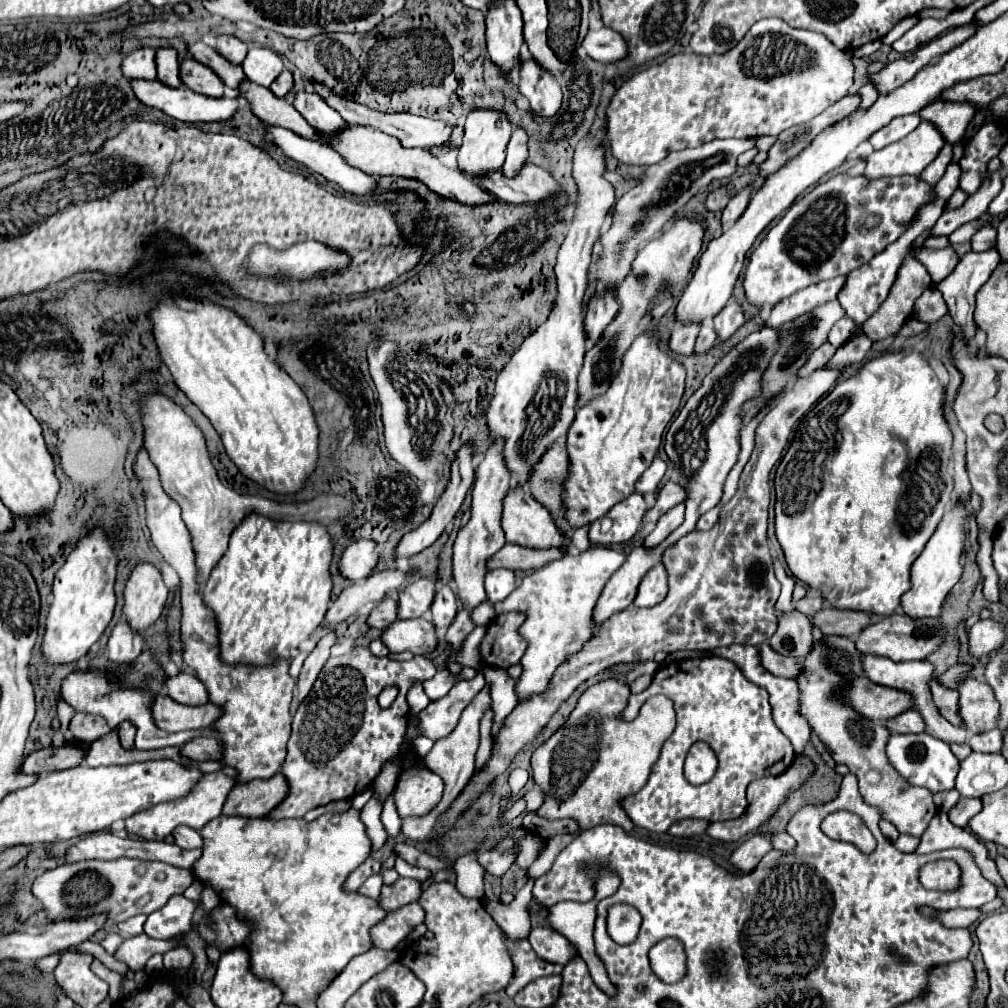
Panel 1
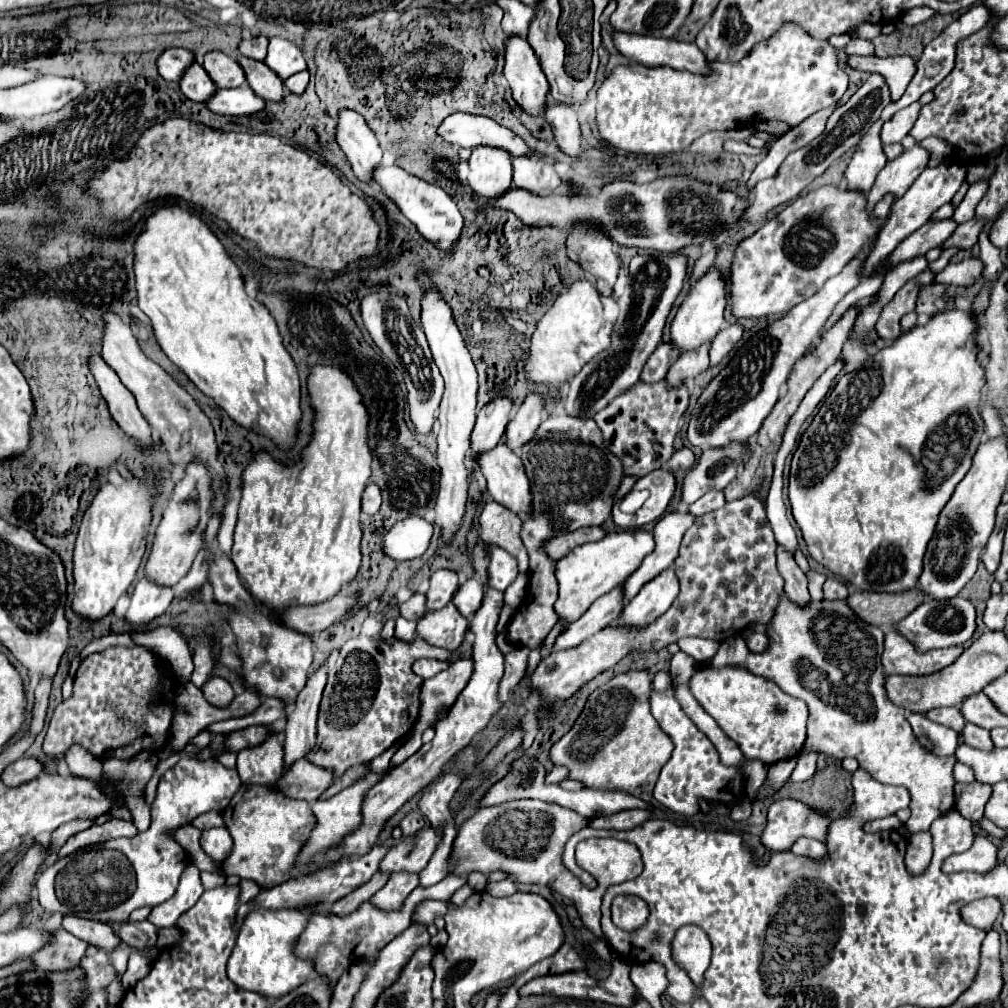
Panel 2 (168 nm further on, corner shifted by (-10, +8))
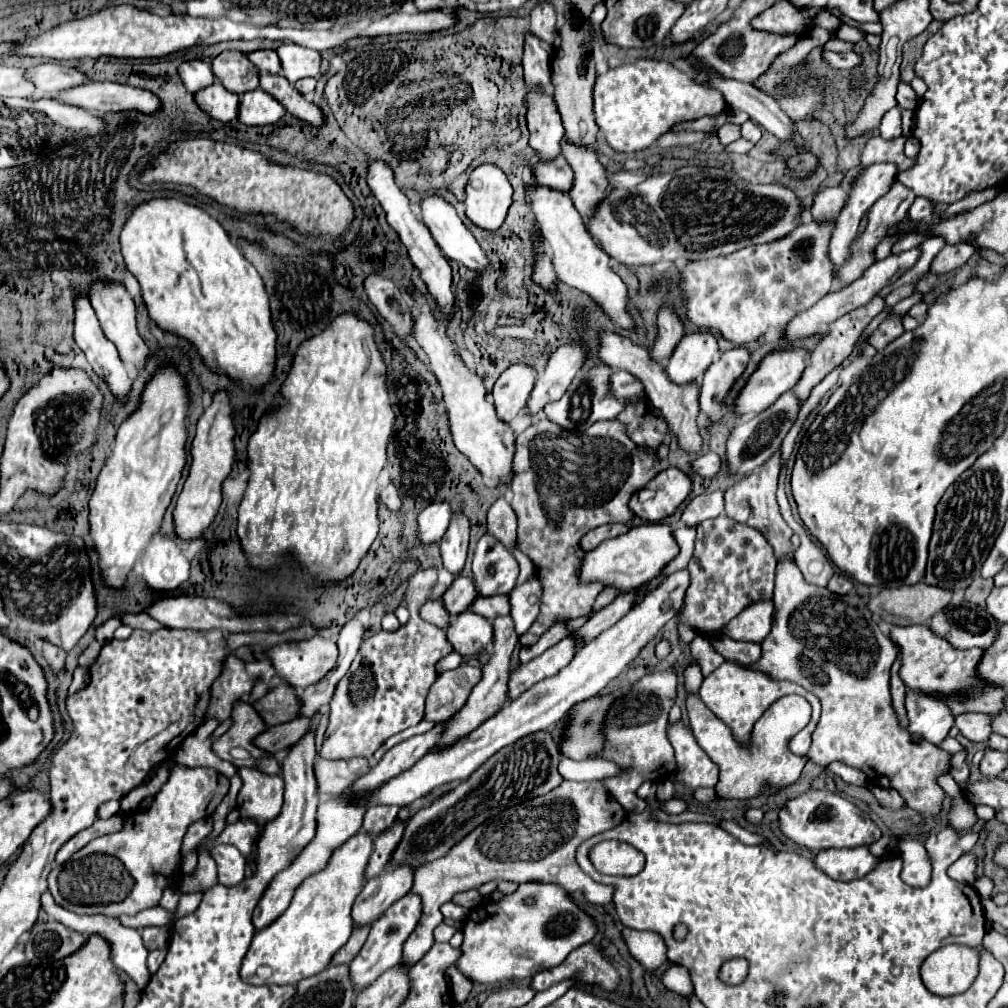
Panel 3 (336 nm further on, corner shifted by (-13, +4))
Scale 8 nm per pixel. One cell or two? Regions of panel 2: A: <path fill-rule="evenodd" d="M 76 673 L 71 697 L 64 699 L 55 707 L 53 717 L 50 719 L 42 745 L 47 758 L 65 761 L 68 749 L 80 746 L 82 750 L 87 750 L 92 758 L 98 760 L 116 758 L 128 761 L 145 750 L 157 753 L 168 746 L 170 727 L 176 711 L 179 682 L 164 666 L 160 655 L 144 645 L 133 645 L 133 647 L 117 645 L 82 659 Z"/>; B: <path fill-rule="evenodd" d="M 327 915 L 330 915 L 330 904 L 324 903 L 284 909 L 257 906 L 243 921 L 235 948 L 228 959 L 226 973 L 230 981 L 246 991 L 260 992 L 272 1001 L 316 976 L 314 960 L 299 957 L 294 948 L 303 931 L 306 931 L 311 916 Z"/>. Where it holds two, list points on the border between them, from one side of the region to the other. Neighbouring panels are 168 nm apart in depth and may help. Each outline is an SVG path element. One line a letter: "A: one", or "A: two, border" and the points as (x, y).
A: one
B: one

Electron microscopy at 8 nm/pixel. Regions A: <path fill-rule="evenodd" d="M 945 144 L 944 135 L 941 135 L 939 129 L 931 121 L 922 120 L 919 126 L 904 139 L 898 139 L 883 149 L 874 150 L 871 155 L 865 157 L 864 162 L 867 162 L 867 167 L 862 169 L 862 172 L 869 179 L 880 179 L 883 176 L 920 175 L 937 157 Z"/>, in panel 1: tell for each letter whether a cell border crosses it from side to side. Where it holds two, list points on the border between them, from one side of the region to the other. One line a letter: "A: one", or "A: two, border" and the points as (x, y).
A: one

